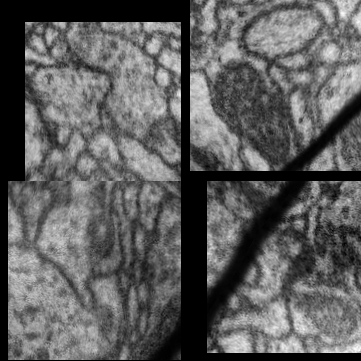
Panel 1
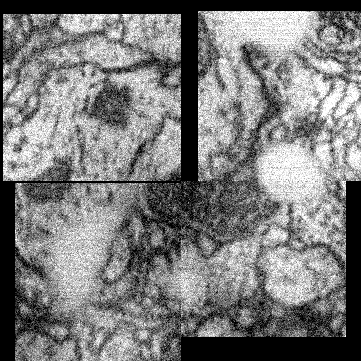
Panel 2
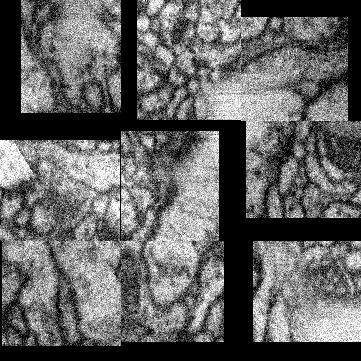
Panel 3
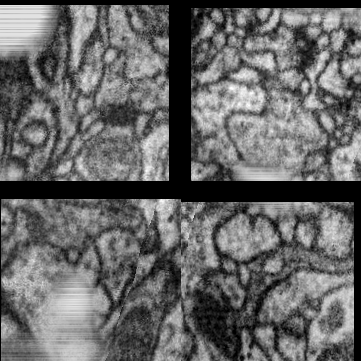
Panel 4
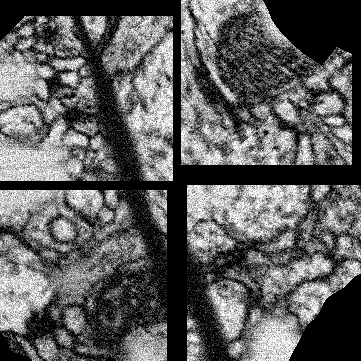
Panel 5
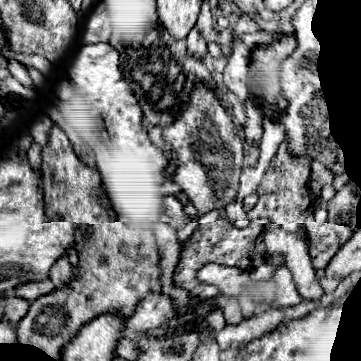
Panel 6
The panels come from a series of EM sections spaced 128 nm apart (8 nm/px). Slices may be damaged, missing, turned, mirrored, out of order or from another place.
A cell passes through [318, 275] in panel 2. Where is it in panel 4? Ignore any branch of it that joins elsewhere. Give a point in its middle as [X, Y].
[41, 287]

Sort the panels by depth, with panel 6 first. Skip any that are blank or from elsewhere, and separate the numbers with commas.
6, 1, 4, 3, 5, 2

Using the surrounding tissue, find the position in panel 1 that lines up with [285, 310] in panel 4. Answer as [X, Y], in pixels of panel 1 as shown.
[332, 104]

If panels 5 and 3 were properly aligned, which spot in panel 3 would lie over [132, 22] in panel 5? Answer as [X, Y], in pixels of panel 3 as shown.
[276, 50]

